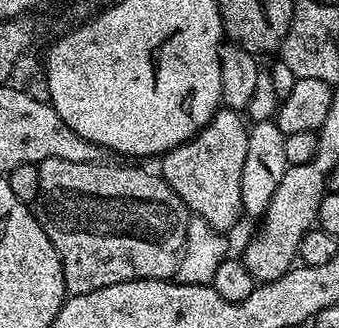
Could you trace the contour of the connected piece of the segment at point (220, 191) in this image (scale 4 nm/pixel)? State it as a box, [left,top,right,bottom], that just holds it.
[159,108,249,231]

